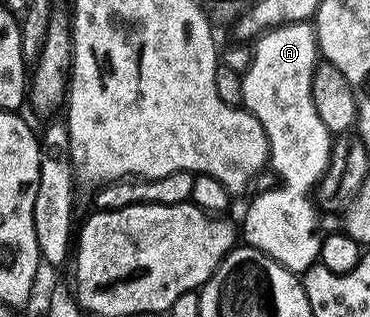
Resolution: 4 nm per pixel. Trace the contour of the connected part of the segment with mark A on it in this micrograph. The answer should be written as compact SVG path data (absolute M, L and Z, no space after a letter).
M310 21L306 22L285 22L282 26L274 26L272 30L264 30L259 35L253 46L251 63L249 68L244 72L243 76L243 104L242 109L248 110L258 122L263 125L263 131L267 134L267 148L269 151L270 169L275 169L275 174L283 183L275 186L272 190L267 190L264 194L259 194L251 202L251 207L247 210L247 215L243 218L243 226L241 222L241 238L246 245L257 248L261 252L265 252L273 260L277 260L277 264L281 264L286 270L291 270L297 275L305 273L310 266L319 262L319 249L324 240L324 235L319 234L319 214L315 211L315 206L311 203L311 186L315 186L323 178L323 173L327 170L327 165L331 162L331 142L333 136L325 128L325 124L321 124L321 116L317 116L317 104L313 100L313 75L315 75L315 67L319 65L321 55L319 52L319 43L315 41L315 27Z

